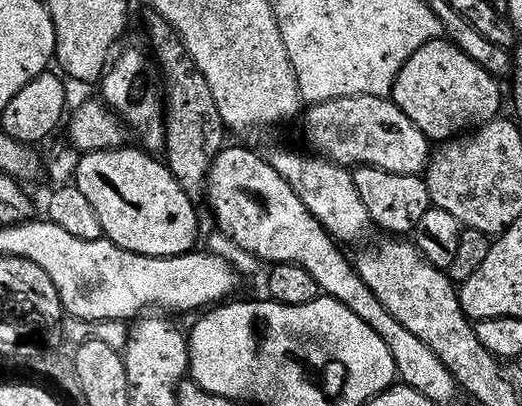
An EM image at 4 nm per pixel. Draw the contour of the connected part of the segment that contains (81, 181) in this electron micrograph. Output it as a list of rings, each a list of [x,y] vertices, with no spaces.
[[[109,148],[106,150],[89,150],[77,159],[72,170],[73,185],[78,187],[80,192],[88,199],[88,204],[96,211],[96,220],[100,220],[102,233],[109,242],[115,242],[121,250],[126,250],[130,254],[142,254],[145,258],[179,258],[182,254],[189,254],[195,249],[198,242],[198,214],[194,211],[194,202],[182,191],[183,184],[177,177],[171,174],[169,165],[165,161],[157,162],[154,158],[149,158],[146,154],[141,154],[138,150],[116,150]]]

